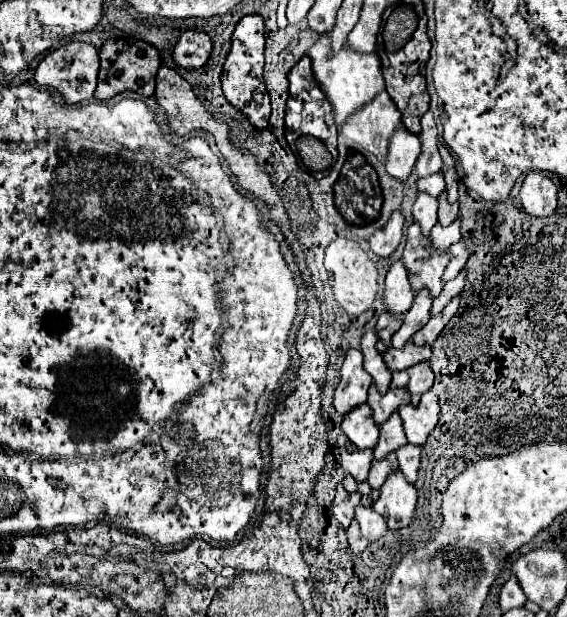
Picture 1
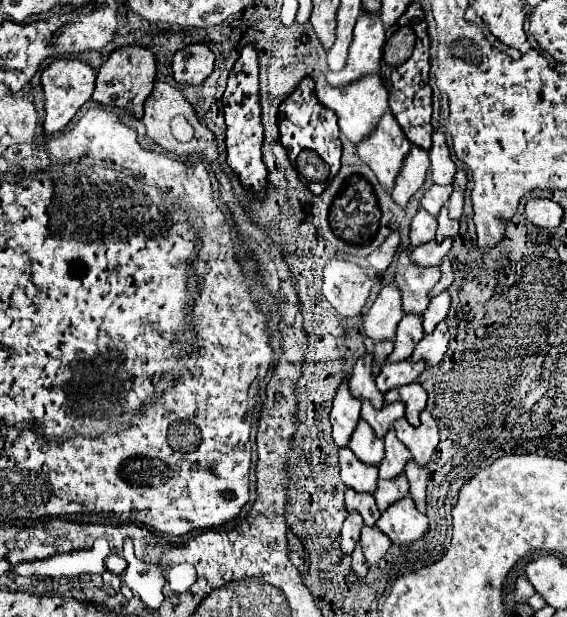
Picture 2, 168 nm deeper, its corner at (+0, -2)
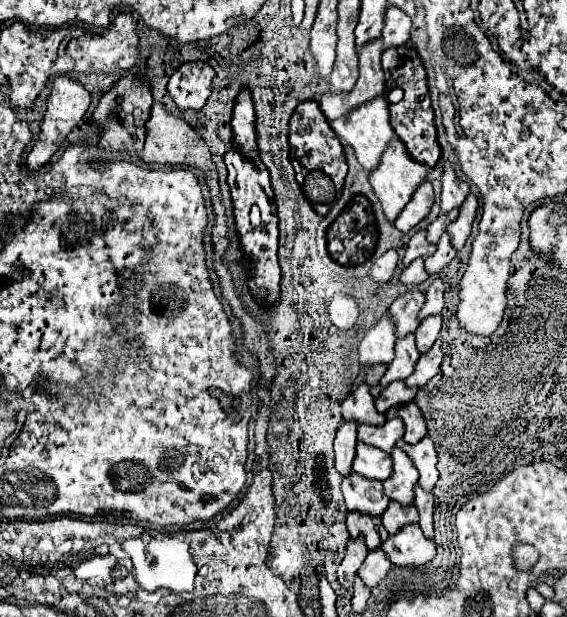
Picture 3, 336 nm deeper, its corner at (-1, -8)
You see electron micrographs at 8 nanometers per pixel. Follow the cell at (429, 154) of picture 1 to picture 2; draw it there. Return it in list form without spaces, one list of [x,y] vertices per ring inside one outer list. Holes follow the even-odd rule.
[[[435,131],[433,133],[433,147],[429,151],[429,159],[431,159],[431,177],[437,185],[451,185],[453,177],[457,173],[457,165],[451,159],[445,135]]]

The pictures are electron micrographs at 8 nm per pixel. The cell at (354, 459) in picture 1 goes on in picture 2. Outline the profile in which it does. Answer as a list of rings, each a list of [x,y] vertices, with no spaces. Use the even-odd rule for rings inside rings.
[[[349,447],[339,449],[339,469],[341,469],[341,481],[345,487],[357,491],[357,493],[369,493],[377,489],[377,467],[361,463]]]

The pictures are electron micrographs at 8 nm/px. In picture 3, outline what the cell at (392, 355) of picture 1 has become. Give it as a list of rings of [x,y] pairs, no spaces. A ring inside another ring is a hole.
[[[394,381],[394,383],[390,383],[388,387],[382,389],[380,397],[376,399],[376,409],[380,413],[386,413],[390,407],[404,405],[404,403],[414,399],[416,391],[418,391],[416,387],[408,387],[404,381]]]

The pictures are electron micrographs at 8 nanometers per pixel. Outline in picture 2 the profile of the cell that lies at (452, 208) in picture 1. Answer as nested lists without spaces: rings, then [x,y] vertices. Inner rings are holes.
[[[445,207],[441,209],[441,213],[437,217],[437,223],[439,223],[439,227],[437,227],[437,237],[435,239],[447,239],[447,237],[453,239],[459,233],[459,223],[447,217],[447,209]]]

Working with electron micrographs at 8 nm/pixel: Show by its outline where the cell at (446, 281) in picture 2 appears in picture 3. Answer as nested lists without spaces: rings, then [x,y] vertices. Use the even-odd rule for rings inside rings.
[[[442,279],[432,281],[432,285],[426,291],[426,303],[424,303],[424,307],[420,309],[420,315],[418,315],[420,319],[436,315],[436,313],[440,313],[444,309],[444,289],[446,287],[444,287]]]

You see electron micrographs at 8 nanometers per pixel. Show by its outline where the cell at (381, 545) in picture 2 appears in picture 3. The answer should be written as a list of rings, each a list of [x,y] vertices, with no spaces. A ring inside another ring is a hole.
[[[378,547],[378,549],[368,551],[368,555],[366,555],[366,559],[364,559],[358,575],[362,577],[362,581],[364,581],[368,587],[374,587],[374,585],[378,585],[380,579],[388,573],[390,565],[392,565],[392,563],[388,561],[386,553]]]

